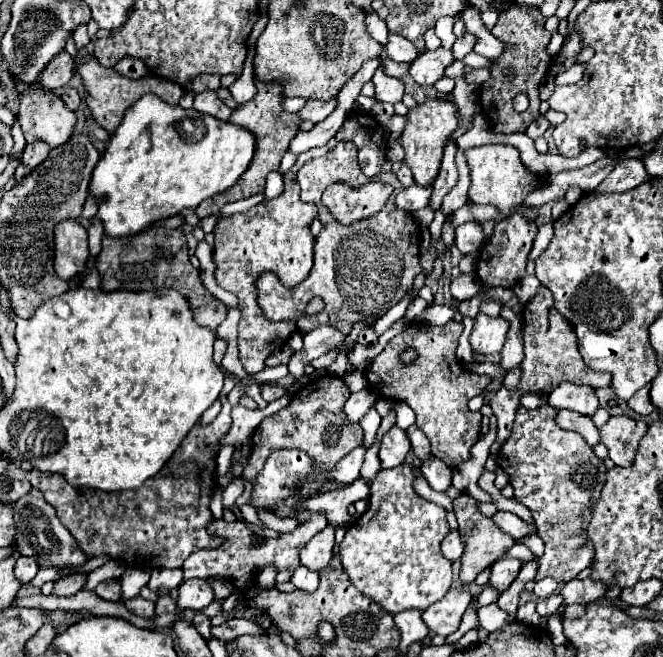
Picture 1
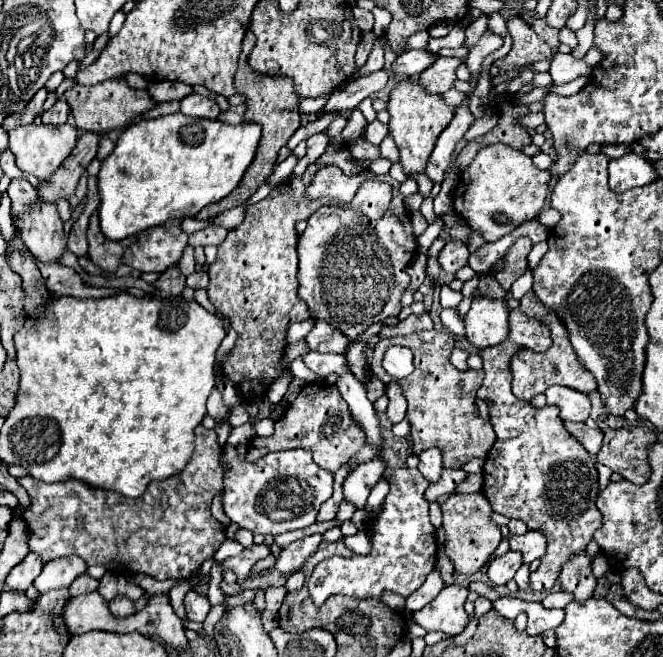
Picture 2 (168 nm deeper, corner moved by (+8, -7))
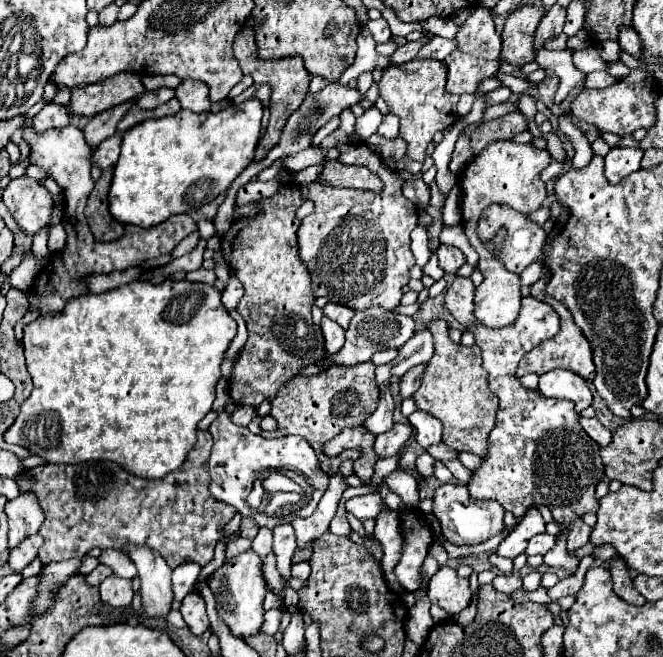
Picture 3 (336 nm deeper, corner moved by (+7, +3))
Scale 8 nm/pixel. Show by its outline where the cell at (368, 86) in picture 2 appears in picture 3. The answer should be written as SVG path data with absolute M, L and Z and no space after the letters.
M425 30L421 40L415 40L415 42L407 42L405 46L397 48L397 50L395 50L395 54L391 56L391 64L405 64L405 62L413 60L413 58L417 56L419 48L423 48L423 44L427 44L427 42L431 42L431 34Z

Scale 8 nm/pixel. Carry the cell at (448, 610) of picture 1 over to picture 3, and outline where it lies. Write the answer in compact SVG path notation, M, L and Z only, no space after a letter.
M439 568L435 576L429 580L429 598L433 604L441 606L449 614L459 614L471 602L469 580L457 576L453 568Z

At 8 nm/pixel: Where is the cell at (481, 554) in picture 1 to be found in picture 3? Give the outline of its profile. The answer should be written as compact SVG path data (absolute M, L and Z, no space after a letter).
M443 484L435 490L433 496L433 514L441 522L443 536L457 546L481 544L491 536L497 536L503 530L503 506L495 500L475 500L469 496L469 490L463 484Z

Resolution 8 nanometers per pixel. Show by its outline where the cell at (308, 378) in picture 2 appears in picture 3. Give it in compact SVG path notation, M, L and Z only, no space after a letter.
M365 308L355 312L355 316L351 318L349 328L345 330L345 346L341 348L339 354L335 356L324 358L317 362L317 366L324 366L325 369L329 368L331 364L345 364L345 366L353 366L353 364L361 364L371 360L371 356L377 350L387 350L387 348L401 348L411 336L415 334L415 322L411 316L403 316L403 314L395 314L393 310L387 308Z

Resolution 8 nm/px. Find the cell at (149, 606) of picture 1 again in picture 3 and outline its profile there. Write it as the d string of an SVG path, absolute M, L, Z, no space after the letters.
M109 576L103 580L101 588L101 600L111 606L111 608L127 608L131 606L133 600L133 590L131 590L131 580L121 578L121 576Z

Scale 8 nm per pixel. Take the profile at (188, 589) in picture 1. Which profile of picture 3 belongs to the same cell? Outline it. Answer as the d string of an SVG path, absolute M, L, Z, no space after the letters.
M191 592L183 598L183 604L181 604L181 616L187 624L187 628L191 630L191 634L195 636L201 636L203 632L209 630L209 620L207 620L207 612L205 612L205 600Z

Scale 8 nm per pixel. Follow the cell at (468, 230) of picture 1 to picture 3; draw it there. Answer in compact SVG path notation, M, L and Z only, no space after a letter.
M441 244L437 248L437 258L439 258L439 268L443 272L451 272L451 274L455 274L465 264L463 252L453 246L445 246L445 244Z

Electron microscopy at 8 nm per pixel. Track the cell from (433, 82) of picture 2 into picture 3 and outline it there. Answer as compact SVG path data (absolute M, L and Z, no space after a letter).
M477 8L457 32L457 50L445 60L447 64L447 92L477 94L477 86L499 72L501 68L501 38L495 32L493 18L487 8Z

